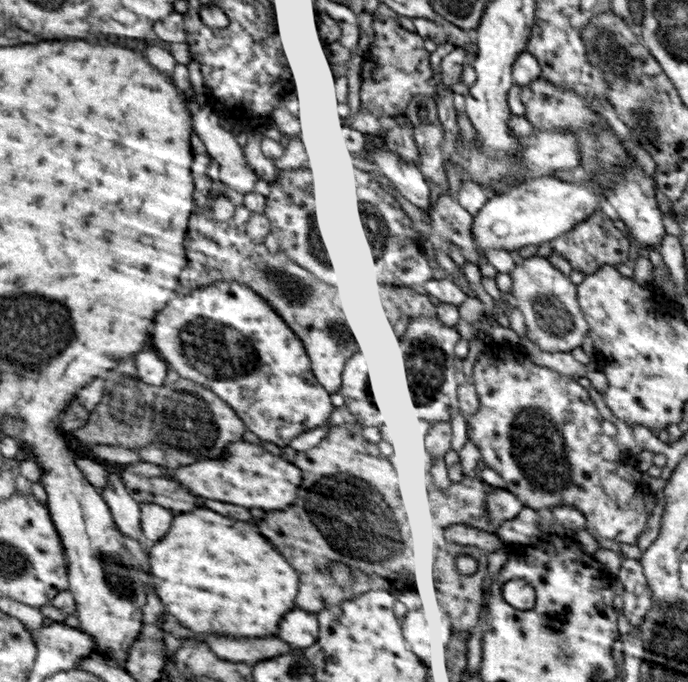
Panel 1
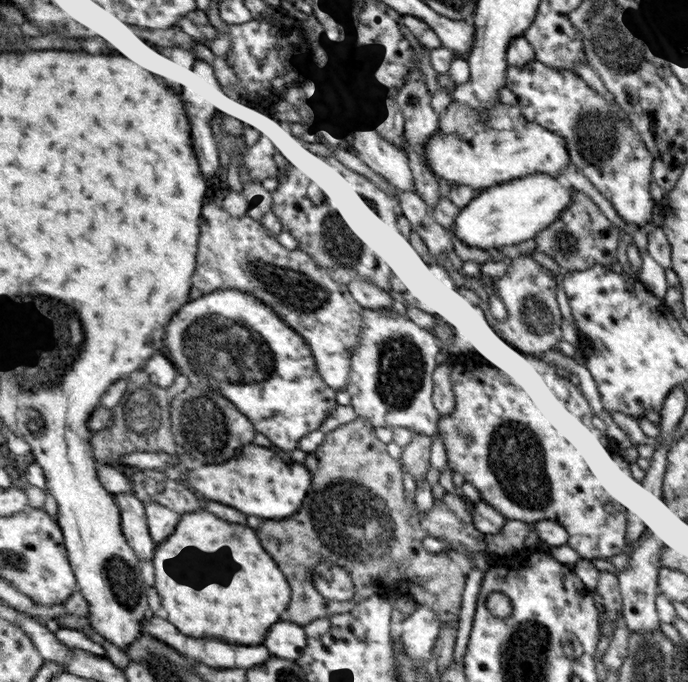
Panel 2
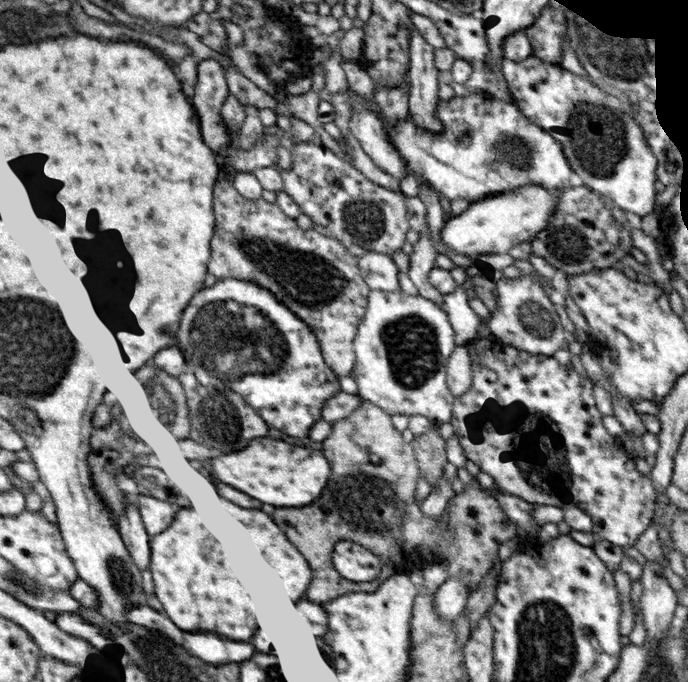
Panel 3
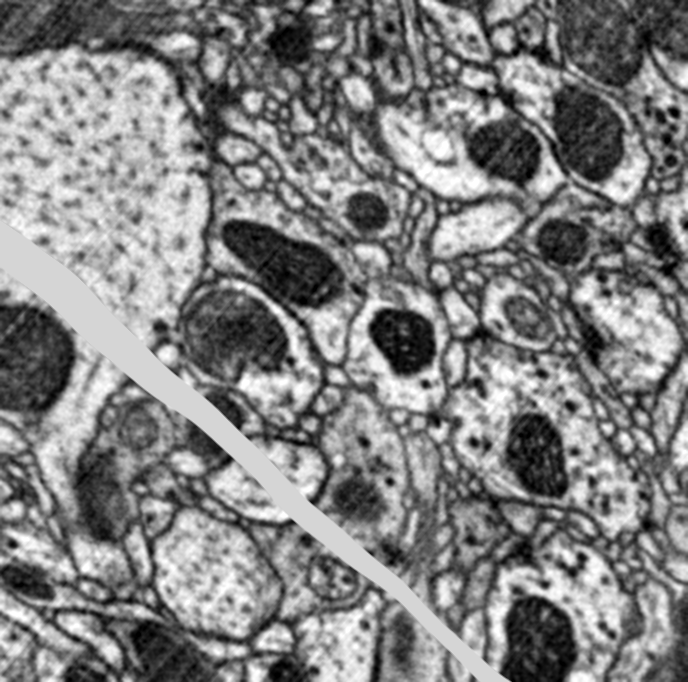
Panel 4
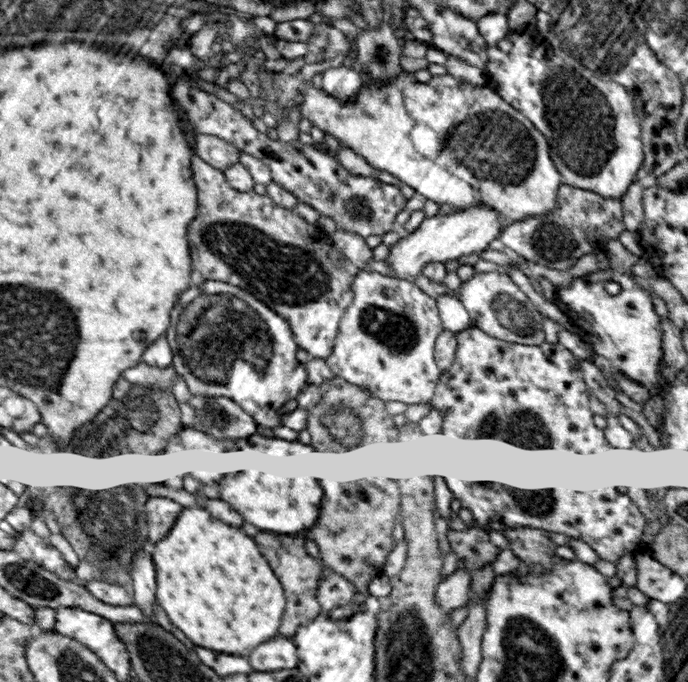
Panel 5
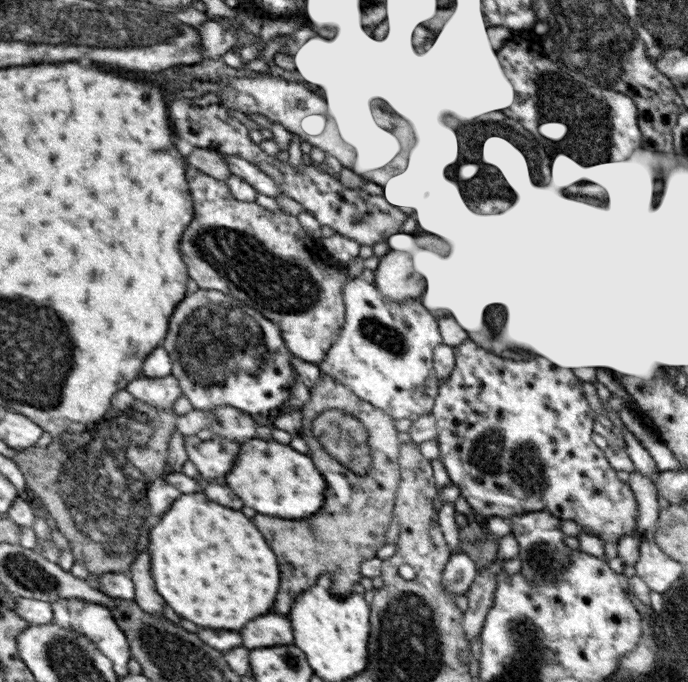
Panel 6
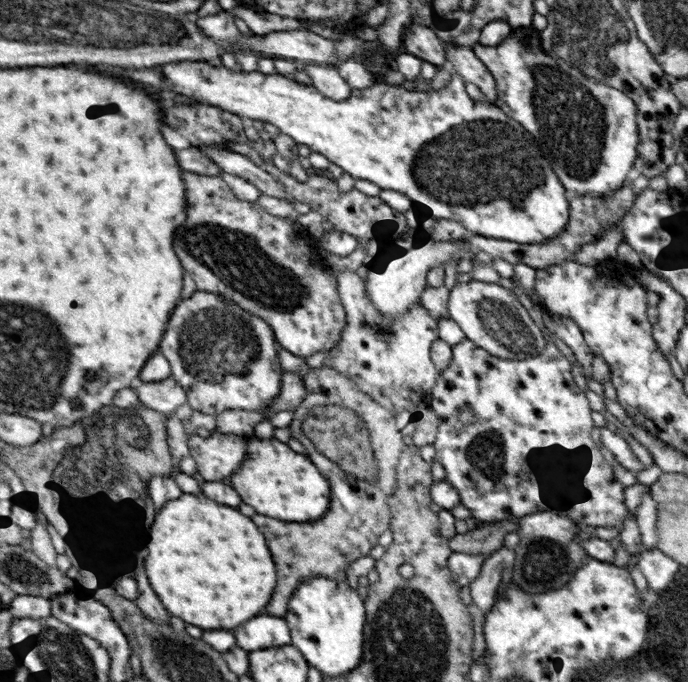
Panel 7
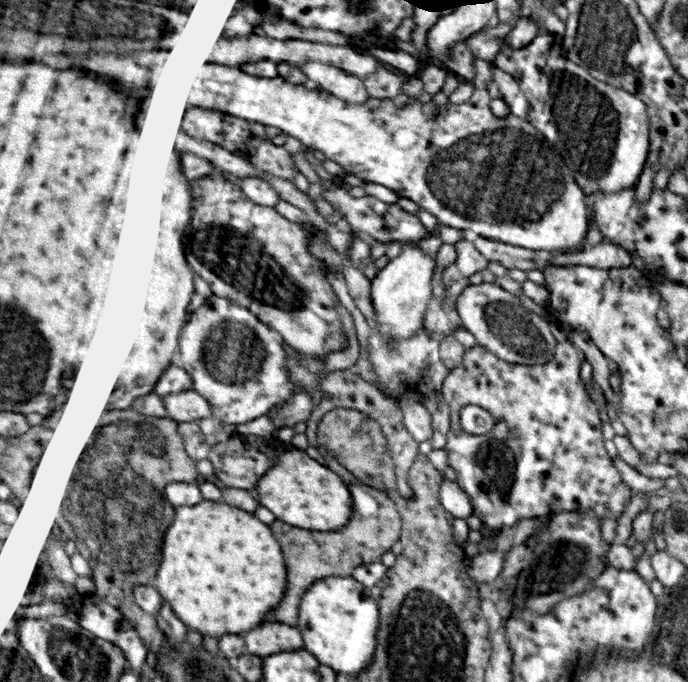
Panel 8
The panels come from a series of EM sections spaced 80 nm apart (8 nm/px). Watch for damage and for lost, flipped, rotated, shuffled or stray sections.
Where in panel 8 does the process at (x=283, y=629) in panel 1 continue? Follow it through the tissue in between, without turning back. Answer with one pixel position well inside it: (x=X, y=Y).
(x=270, y=638)

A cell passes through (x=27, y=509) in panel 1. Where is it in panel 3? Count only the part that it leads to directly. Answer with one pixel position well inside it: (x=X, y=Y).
(x=29, y=541)

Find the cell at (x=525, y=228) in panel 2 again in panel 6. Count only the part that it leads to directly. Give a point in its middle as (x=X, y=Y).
(x=402, y=274)

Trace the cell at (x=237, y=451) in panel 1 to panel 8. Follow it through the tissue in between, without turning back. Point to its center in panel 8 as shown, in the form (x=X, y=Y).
(x=300, y=492)

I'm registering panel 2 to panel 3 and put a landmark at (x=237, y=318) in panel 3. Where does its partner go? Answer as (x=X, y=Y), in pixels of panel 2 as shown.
(x=224, y=329)

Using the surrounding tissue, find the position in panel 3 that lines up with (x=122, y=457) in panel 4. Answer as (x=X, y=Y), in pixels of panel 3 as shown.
(x=120, y=454)

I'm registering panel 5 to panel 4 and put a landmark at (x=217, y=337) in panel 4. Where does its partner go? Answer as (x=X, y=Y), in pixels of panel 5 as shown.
(x=208, y=341)

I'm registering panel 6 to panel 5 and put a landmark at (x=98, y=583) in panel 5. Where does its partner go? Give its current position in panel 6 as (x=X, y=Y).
(x=98, y=575)

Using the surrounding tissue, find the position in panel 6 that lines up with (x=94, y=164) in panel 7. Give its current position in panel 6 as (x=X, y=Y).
(x=94, y=164)

